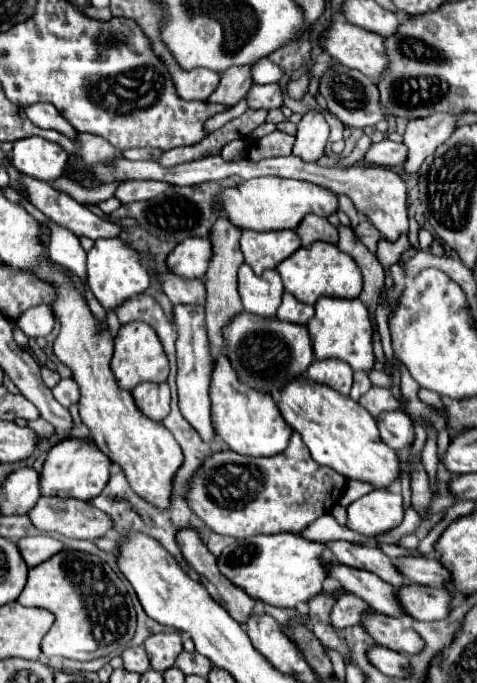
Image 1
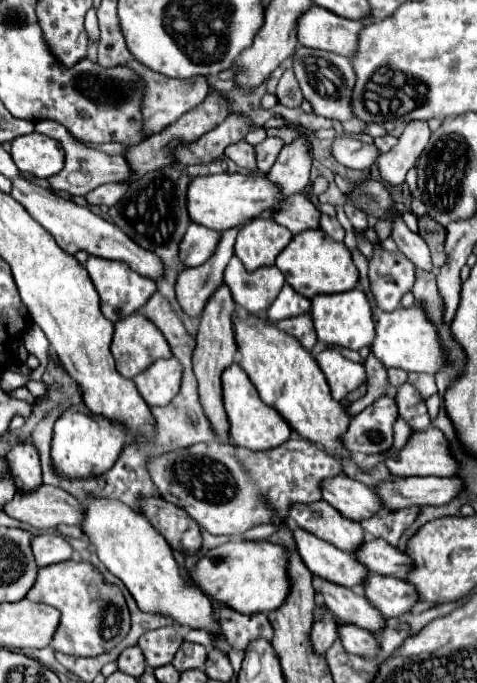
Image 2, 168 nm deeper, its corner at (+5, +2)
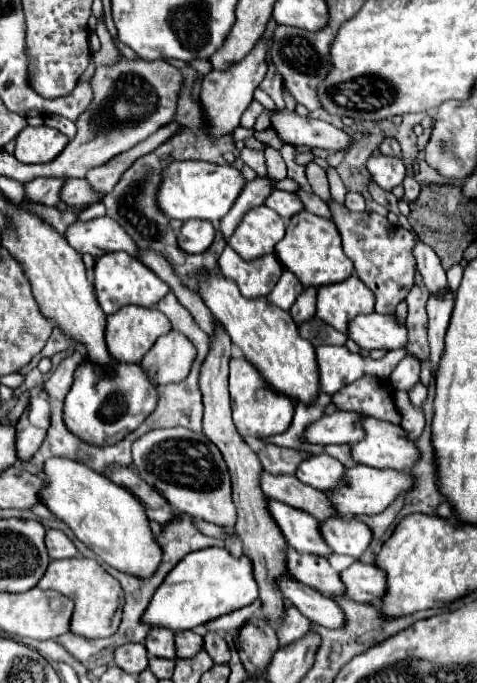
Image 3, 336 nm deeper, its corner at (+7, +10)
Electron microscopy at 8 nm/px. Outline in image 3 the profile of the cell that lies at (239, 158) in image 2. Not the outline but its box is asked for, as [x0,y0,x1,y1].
[241,147,267,175]

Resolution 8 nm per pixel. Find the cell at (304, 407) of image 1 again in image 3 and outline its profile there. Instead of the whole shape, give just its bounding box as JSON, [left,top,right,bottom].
[199,275,319,405]

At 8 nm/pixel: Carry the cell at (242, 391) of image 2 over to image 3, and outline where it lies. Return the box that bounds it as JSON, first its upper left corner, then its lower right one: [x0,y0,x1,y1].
[229,357,293,439]

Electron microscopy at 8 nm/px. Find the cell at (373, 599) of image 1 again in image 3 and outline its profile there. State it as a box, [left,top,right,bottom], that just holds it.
[269,499,333,557]

